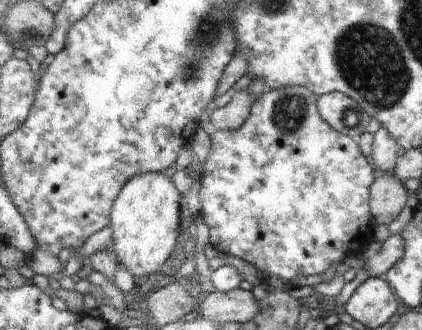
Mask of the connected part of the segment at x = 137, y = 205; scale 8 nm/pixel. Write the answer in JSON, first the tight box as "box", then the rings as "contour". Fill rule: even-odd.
{"box":[112,173,182,279],"contour":[[[141,173],[137,175],[137,181],[129,181],[125,185],[125,193],[117,197],[117,205],[113,205],[113,232],[112,249],[122,266],[135,279],[140,276],[149,276],[153,273],[160,272],[161,265],[165,259],[171,255],[175,249],[175,241],[179,235],[179,199],[182,194],[176,189],[175,183],[163,173]]]}

